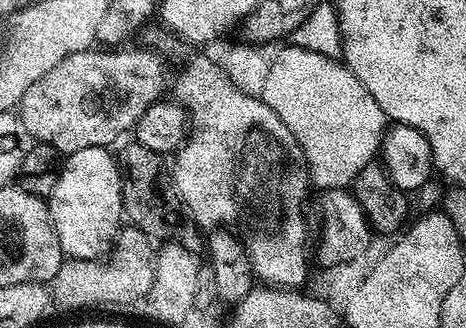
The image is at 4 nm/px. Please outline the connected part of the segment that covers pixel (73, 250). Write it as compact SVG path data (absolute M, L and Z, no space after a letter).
M106 147L77 149L62 164L57 185L49 196L49 206L64 256L102 260L121 234L125 223L125 175L120 160L115 160L111 153Z

